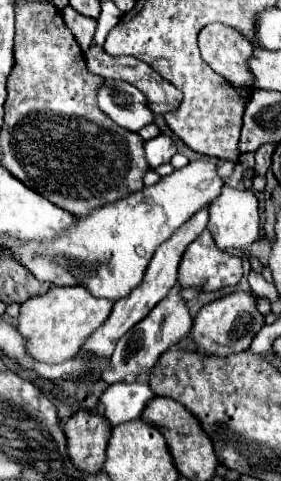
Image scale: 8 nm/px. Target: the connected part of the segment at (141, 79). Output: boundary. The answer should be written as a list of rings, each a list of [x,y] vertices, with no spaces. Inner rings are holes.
[[[92,45],[92,47],[84,53],[84,57],[86,57],[86,65],[88,65],[88,69],[90,69],[92,73],[102,75],[104,79],[108,79],[108,77],[110,77],[110,79],[122,79],[122,81],[128,81],[128,83],[132,83],[134,87],[138,87],[138,89],[148,97],[150,107],[152,107],[152,111],[156,113],[154,123],[162,129],[164,135],[174,137],[174,133],[170,131],[170,127],[166,125],[166,121],[162,119],[162,115],[166,115],[168,111],[174,111],[174,109],[180,105],[180,97],[174,95],[174,87],[172,87],[166,79],[162,79],[158,73],[154,73],[144,61],[140,61],[140,59],[136,59],[136,57],[112,57],[112,55],[108,55],[108,53],[106,53],[102,47],[98,47],[98,45]]]

